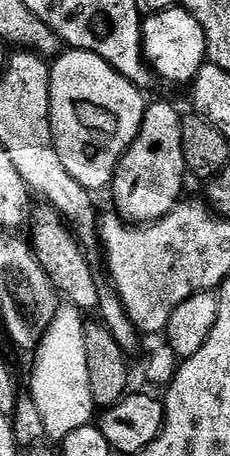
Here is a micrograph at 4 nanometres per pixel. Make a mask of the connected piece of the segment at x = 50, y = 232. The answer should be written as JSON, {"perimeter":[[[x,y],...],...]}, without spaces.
{"perimeter":[[[44,207],[34,214],[31,230],[31,248],[37,261],[52,282],[54,289],[61,294],[70,304],[82,312],[96,310],[99,307],[98,291],[101,288],[96,281],[92,267],[89,265],[88,256],[82,251],[80,242],[72,228],[65,219],[52,207]]]}

